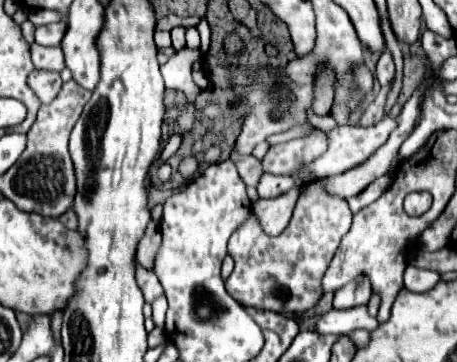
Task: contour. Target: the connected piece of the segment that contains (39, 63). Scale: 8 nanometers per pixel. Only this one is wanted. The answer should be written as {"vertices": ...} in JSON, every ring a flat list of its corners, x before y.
{"vertices":[[32,44,32,62,38,70,54,70,62,72,64,70,64,54,60,46,54,48,44,48,40,44]]}

